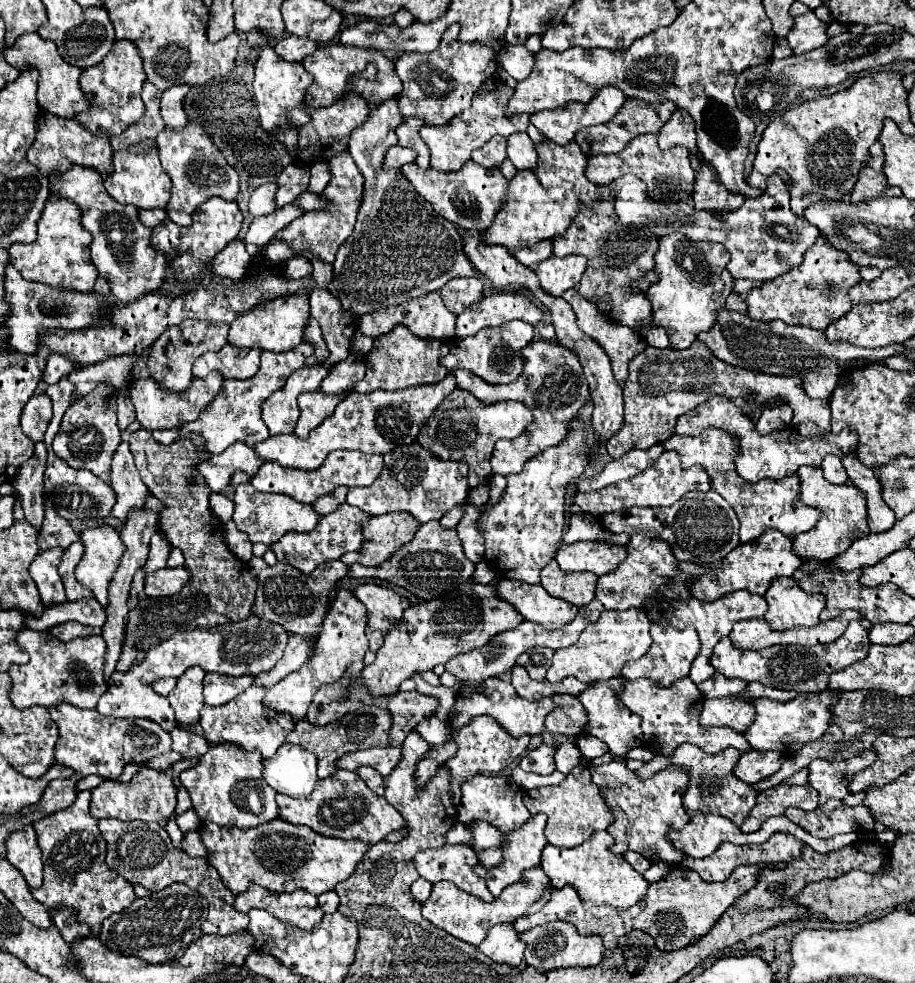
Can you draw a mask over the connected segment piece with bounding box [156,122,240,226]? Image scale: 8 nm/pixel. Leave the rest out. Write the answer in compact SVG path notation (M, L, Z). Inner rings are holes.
M188 122L180 132L164 128L158 138L160 160L168 176L172 178L172 198L166 204L168 218L178 226L190 226L192 212L210 200L212 196L224 200L236 200L238 196L238 172L224 160L222 152L216 148L212 136L196 122Z

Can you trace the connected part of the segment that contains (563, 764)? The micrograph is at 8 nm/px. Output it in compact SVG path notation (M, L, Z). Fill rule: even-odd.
M566 738L558 750L556 750L556 768L562 774L568 774L576 764L580 764L580 752L576 750L576 746L572 744L570 738Z

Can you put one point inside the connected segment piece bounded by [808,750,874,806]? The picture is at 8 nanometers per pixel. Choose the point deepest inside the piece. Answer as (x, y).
(831, 779)

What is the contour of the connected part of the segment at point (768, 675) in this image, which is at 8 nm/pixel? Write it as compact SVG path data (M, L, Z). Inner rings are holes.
M850 622L848 630L828 646L772 646L764 650L736 650L730 644L730 638L724 638L716 644L710 666L726 678L740 678L744 682L760 682L778 690L796 690L796 692L822 692L828 688L830 674L844 670L846 666L862 660L870 650L868 630L862 622Z

